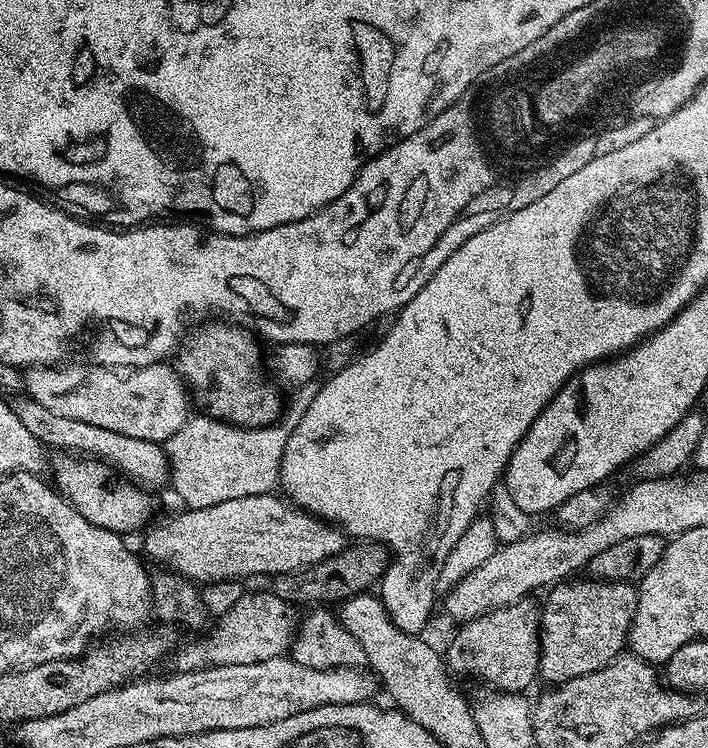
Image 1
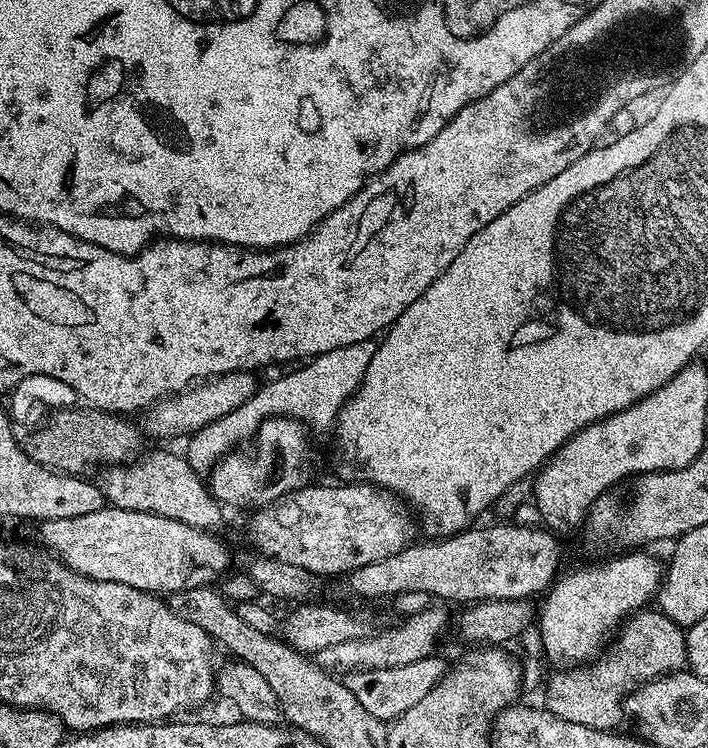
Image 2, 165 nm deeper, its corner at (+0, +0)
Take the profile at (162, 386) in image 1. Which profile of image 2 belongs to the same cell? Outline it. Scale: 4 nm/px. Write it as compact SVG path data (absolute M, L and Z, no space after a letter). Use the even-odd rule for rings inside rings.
M252 370L231 372L225 376L214 376L203 382L197 382L182 392L165 396L143 413L143 435L145 437L153 436L156 440L164 440L167 436L191 437L193 432L202 430L210 422L230 414L230 410L242 406L242 402L246 402L246 398L254 395L258 387L256 376L257 373Z

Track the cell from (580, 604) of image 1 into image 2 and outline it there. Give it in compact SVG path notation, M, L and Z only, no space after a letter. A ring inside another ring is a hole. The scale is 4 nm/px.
M641 610L632 613L621 623L614 639L607 645L606 651L599 658L571 670L556 670L547 677L546 687L543 689L543 703L549 712L558 718L566 718L566 722L578 722L578 726L590 726L603 732L619 729L619 724L626 720L626 701L637 688L656 680L660 676L668 676L672 672L681 671L687 665L686 632L681 625L666 618L659 610Z

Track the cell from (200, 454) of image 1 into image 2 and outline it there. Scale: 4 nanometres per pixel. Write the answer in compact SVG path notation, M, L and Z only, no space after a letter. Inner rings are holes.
M375 339L354 342L350 346L338 346L338 350L330 350L321 356L311 357L301 363L293 372L285 376L276 376L269 384L261 383L256 392L242 406L230 410L222 418L210 422L202 430L193 432L187 441L186 455L190 466L201 474L211 473L212 467L227 452L239 448L252 439L252 435L266 422L275 416L288 416L292 420L309 422L308 420L335 421L342 406L360 389L366 370L370 366L370 358L374 358Z

